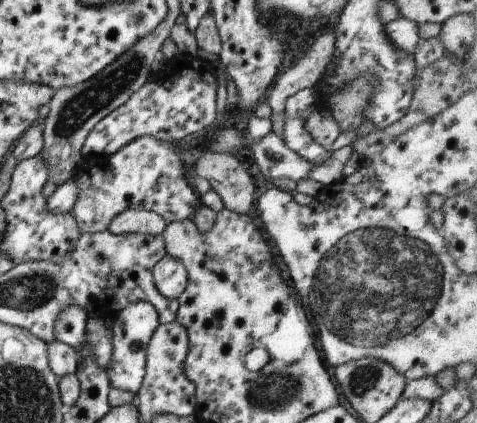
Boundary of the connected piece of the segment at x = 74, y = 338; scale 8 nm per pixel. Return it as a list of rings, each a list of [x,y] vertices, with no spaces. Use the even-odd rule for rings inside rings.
[[[65,306],[57,314],[57,322],[53,326],[55,338],[69,346],[81,346],[85,338],[85,329],[88,321],[88,311],[81,306]]]

